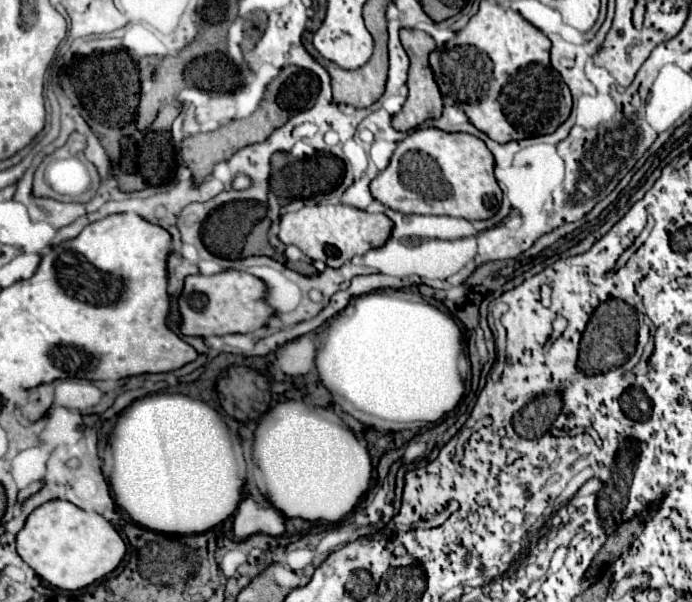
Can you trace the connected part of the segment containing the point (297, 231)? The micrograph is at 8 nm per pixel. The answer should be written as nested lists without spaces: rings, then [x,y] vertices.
[[[310,198],[294,199],[290,204],[298,204],[298,211],[287,212],[282,217],[278,239],[286,245],[296,245],[310,259],[320,259],[334,269],[342,267],[356,255],[364,255],[370,249],[382,247],[392,233],[392,221],[382,213],[370,215],[348,205],[320,205]]]

